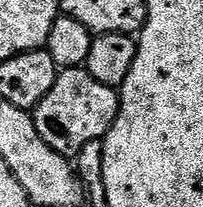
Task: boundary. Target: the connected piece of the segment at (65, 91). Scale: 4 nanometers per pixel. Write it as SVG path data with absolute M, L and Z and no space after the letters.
M69 67L55 76L53 89L35 107L33 118L37 133L59 155L74 157L82 147L102 140L113 125L119 112L119 97L116 88L101 85L83 67Z

